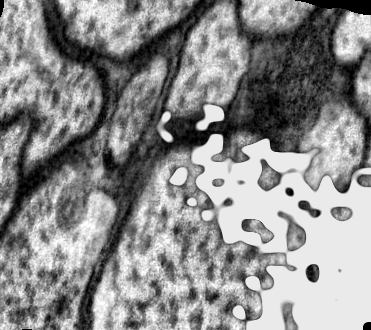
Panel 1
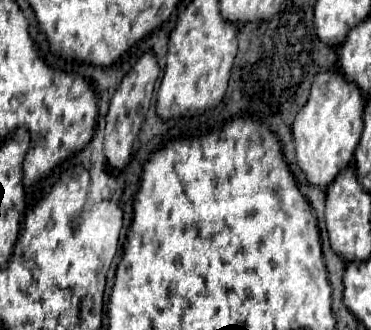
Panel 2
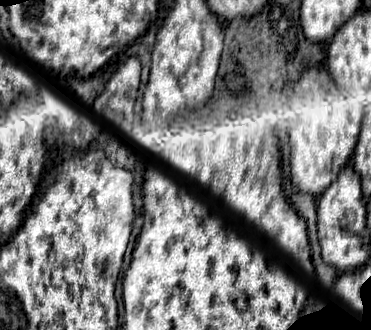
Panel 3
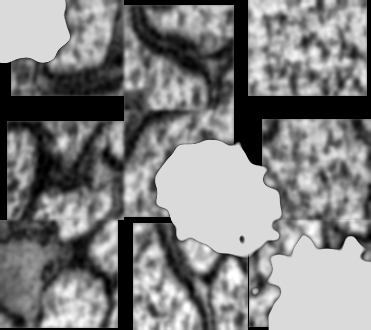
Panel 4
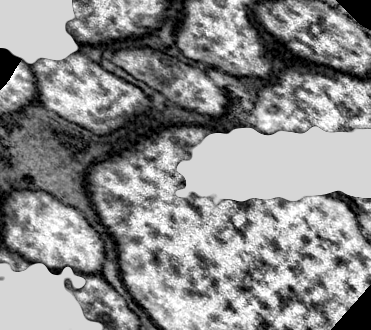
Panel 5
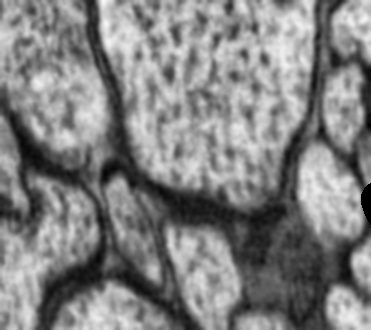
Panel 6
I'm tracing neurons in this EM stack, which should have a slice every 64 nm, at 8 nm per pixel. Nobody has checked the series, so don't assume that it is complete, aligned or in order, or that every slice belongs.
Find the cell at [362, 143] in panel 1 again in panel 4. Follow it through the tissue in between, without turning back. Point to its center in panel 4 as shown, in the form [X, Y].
[75, 306]

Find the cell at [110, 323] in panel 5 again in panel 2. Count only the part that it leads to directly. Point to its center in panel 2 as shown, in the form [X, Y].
[349, 212]

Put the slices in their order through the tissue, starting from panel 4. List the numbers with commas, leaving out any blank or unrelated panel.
4, 5, 3, 6, 2, 1

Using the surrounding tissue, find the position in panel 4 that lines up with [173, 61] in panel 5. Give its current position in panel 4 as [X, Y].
[225, 92]

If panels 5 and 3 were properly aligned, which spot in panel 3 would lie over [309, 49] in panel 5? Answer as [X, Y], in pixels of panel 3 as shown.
[33, 162]

